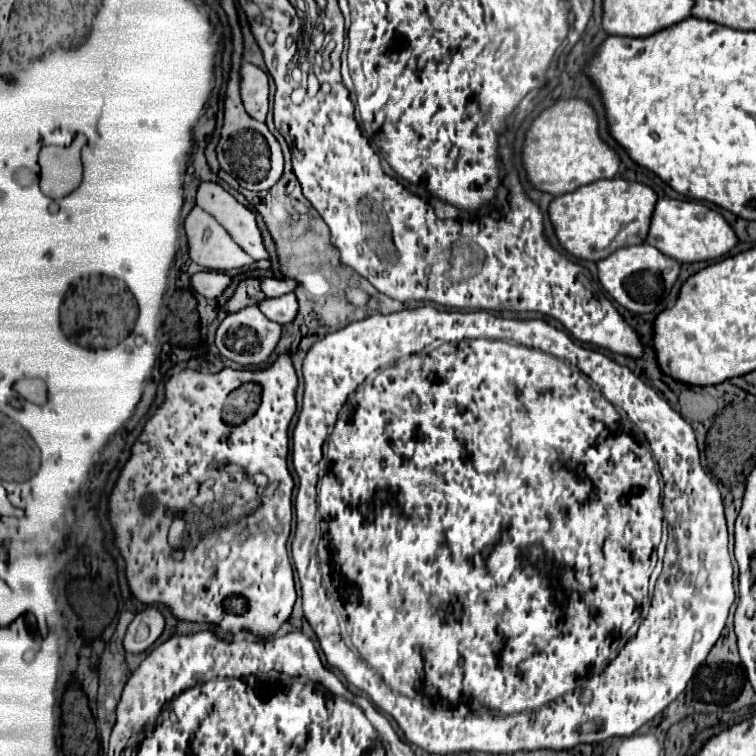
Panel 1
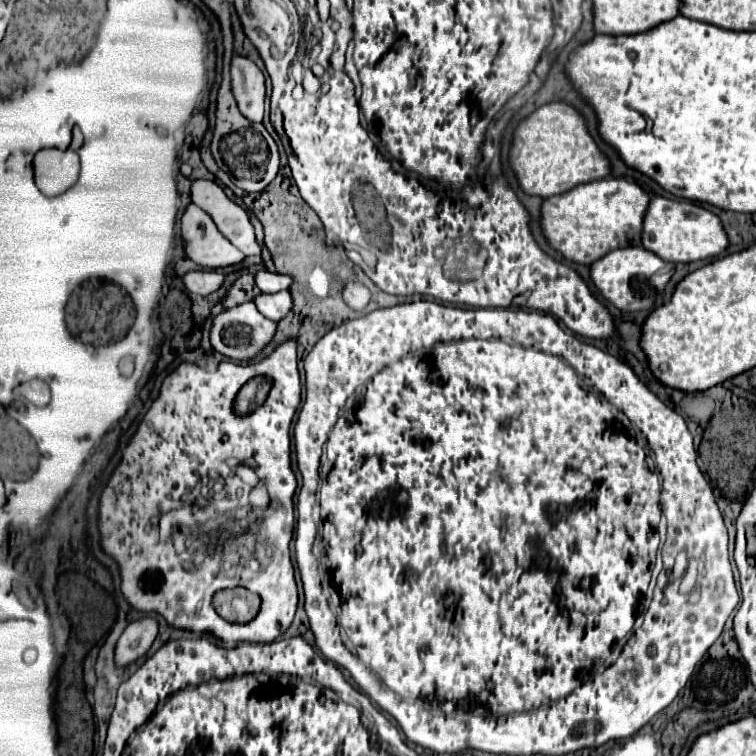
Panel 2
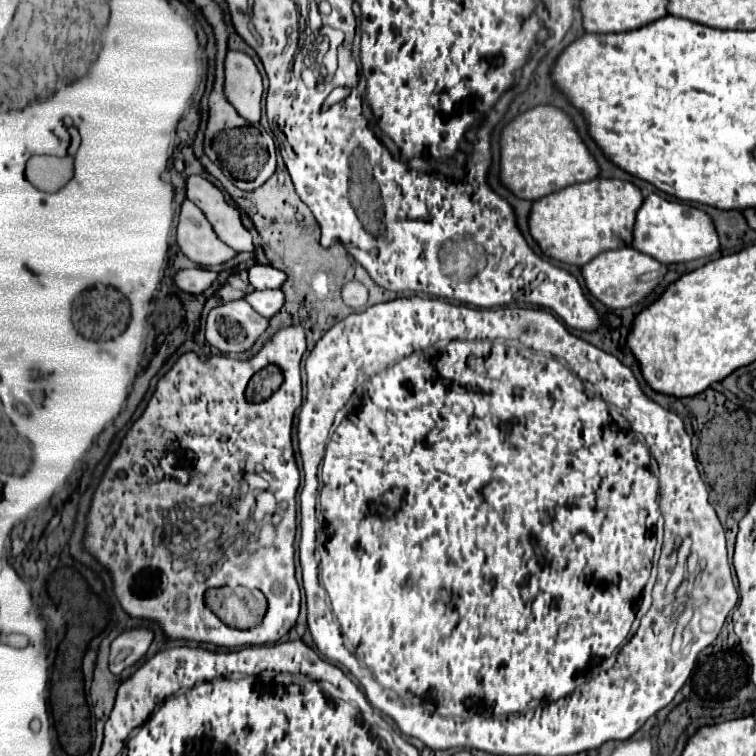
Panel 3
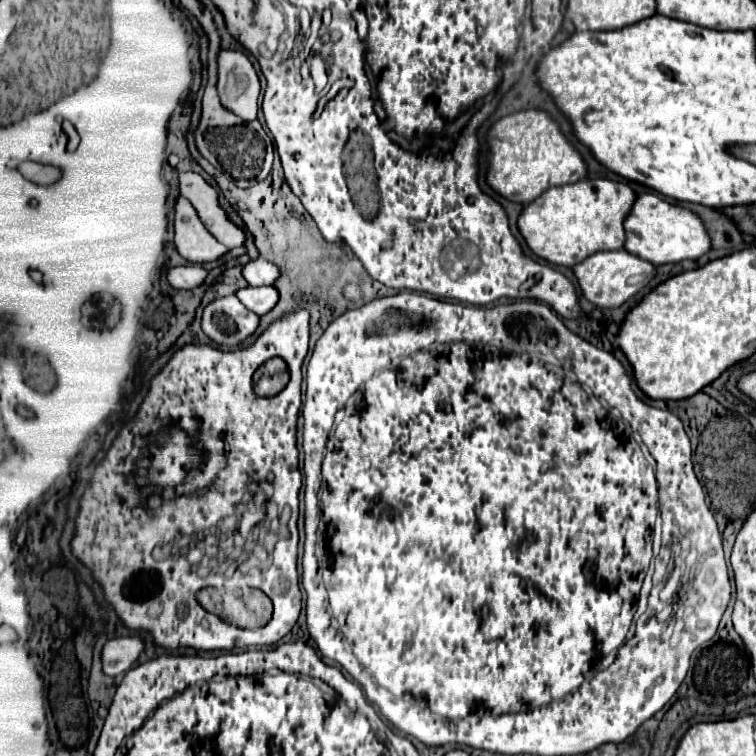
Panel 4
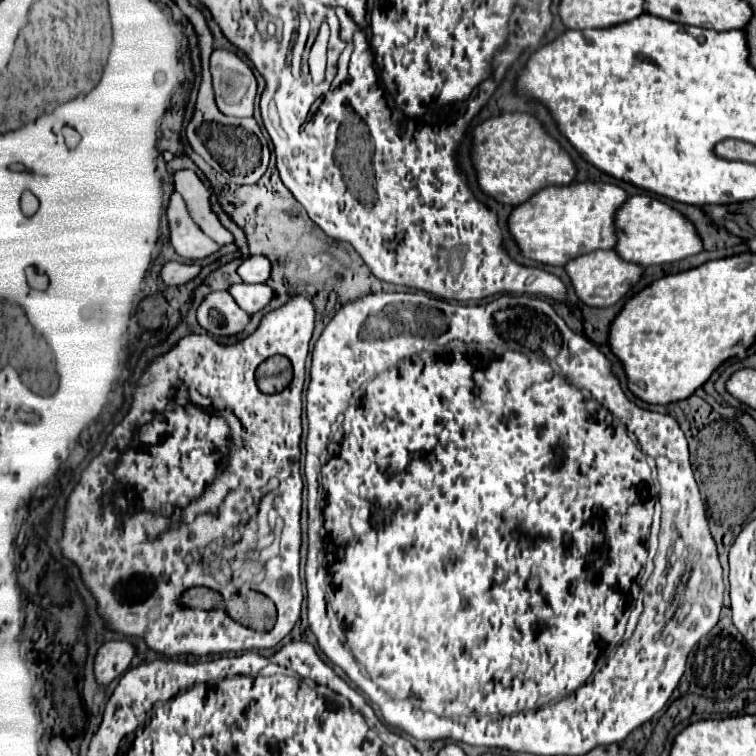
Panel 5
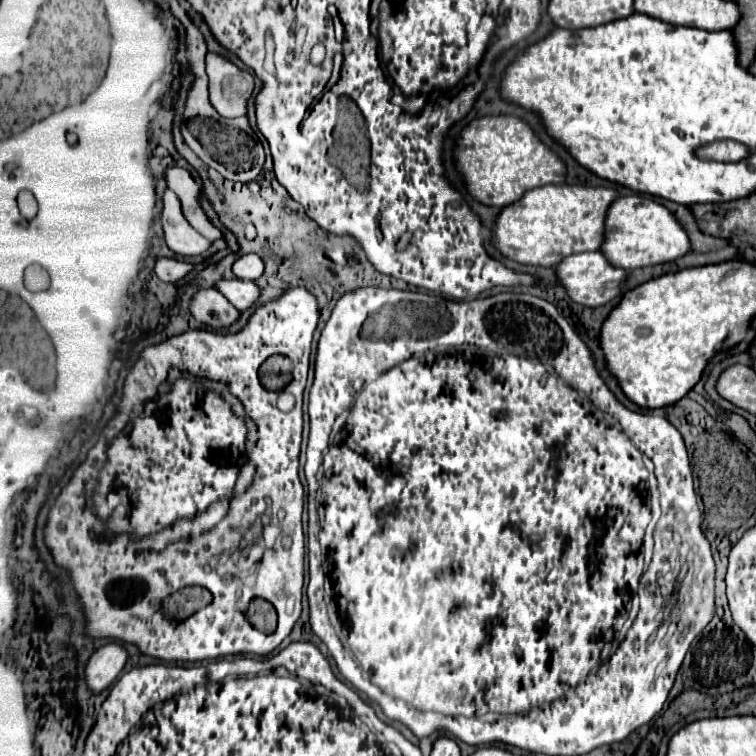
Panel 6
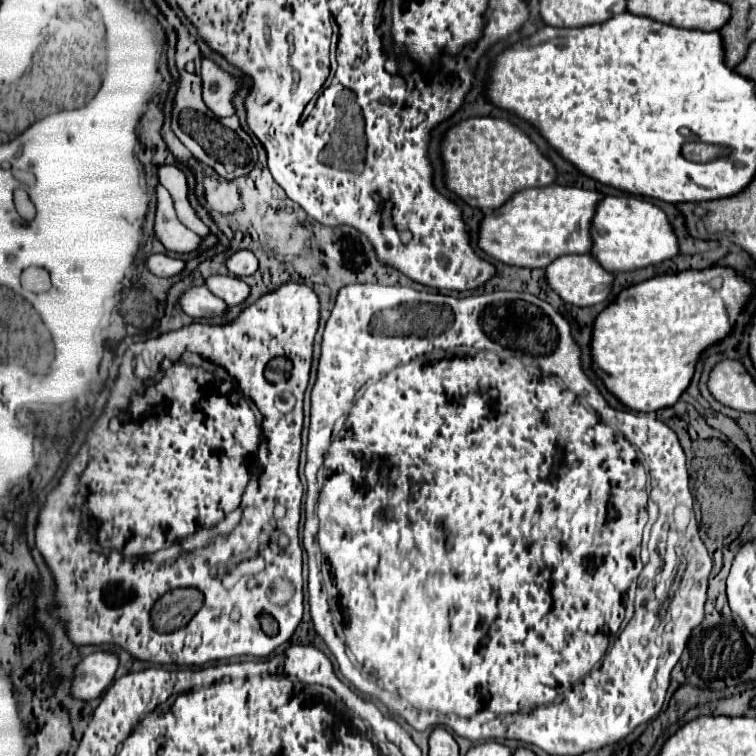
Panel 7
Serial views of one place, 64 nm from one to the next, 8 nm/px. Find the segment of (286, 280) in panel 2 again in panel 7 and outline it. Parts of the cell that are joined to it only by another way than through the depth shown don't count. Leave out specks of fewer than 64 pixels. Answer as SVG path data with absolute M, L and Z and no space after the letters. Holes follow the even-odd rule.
M240 250L234 256L228 258L228 270L234 276L252 276L258 270L258 258L248 252L248 250Z

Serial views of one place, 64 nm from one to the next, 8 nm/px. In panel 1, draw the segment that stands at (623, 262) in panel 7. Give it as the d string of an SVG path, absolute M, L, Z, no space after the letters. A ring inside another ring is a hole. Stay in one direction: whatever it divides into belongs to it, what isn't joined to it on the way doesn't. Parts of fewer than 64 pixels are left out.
M660 198L656 204L656 212L652 216L650 234L646 242L678 262L702 262L716 260L728 254L738 244L738 236L720 212L708 208L702 202Z

